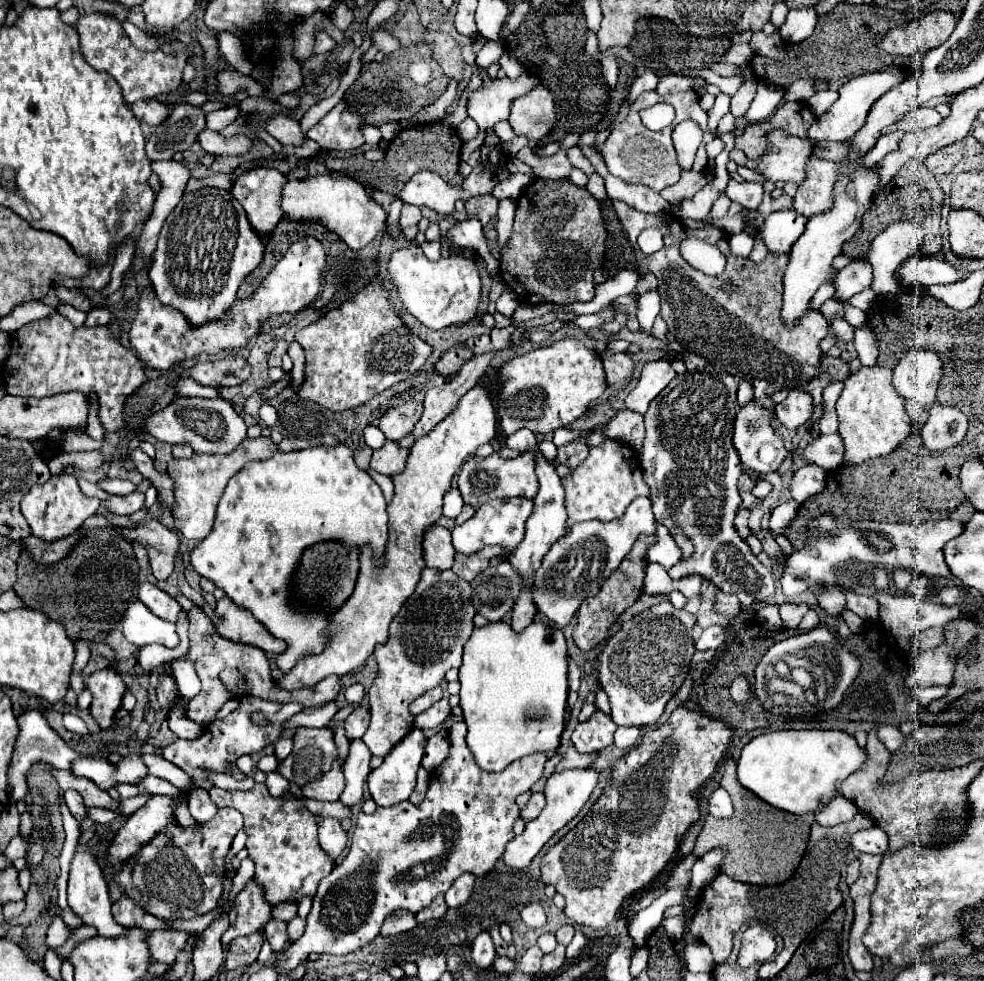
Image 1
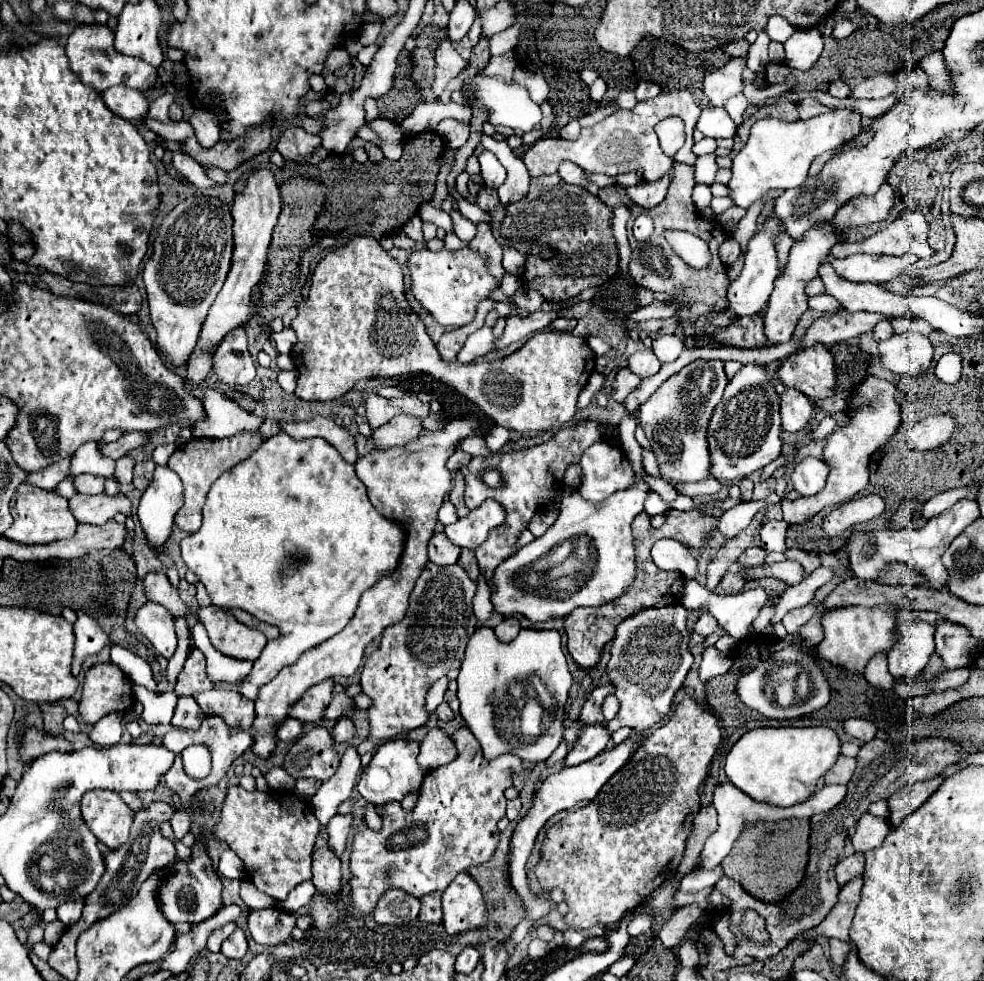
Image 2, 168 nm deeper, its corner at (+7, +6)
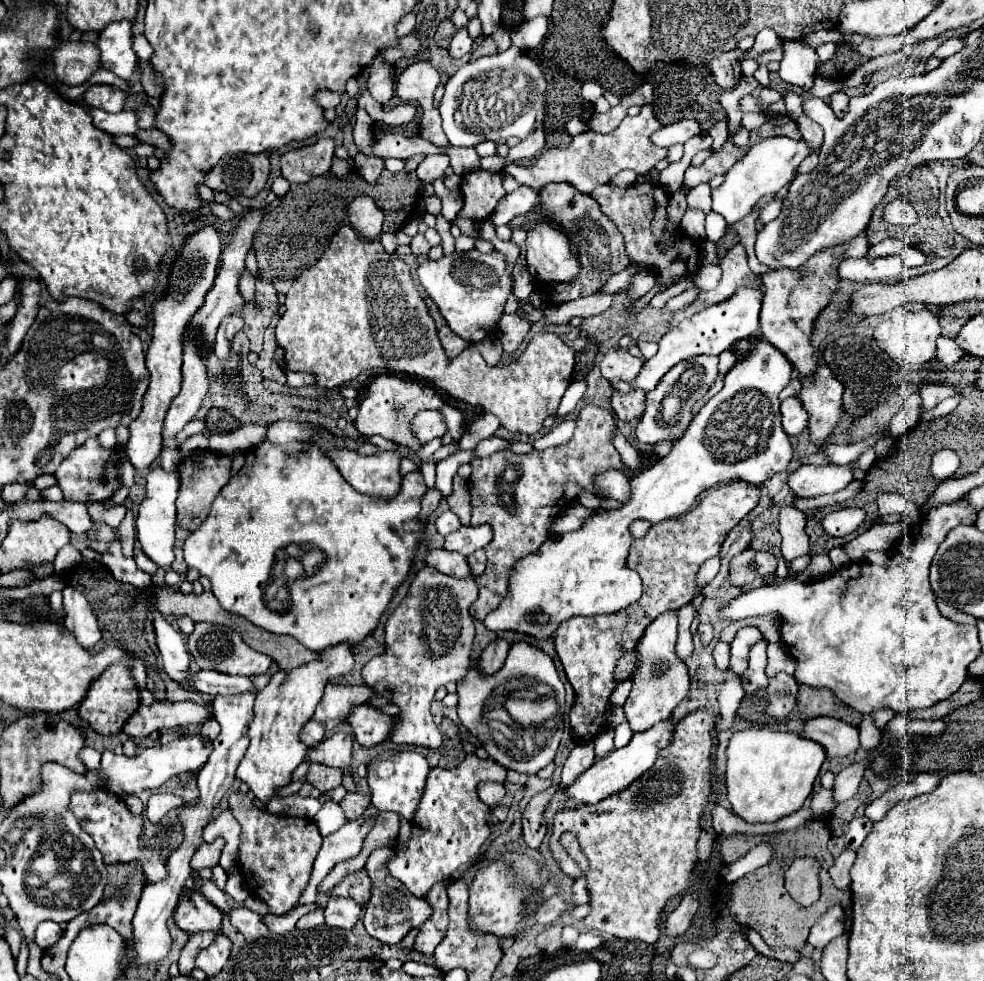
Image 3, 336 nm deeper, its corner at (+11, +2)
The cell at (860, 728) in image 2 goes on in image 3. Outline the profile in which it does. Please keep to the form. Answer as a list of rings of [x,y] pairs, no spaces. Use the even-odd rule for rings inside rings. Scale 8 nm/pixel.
[[[814,717],[804,725],[802,735],[822,743],[828,757],[846,757],[860,749],[858,727],[834,717]]]

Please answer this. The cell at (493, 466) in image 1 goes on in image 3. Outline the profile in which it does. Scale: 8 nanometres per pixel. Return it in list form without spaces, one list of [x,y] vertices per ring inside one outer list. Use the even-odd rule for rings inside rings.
[[[586,405],[584,409],[590,411],[580,411],[574,437],[564,445],[522,455],[514,451],[498,451],[470,463],[472,475],[468,479],[468,489],[472,523],[490,523],[494,531],[494,539],[484,549],[488,555],[488,567],[476,577],[480,597],[470,607],[474,619],[484,621],[486,615],[502,603],[506,597],[508,573],[514,561],[542,545],[562,507],[572,503],[582,489],[594,493],[592,477],[598,469],[616,467],[626,471],[618,451],[612,445],[612,431],[616,429],[612,413],[596,405]]]

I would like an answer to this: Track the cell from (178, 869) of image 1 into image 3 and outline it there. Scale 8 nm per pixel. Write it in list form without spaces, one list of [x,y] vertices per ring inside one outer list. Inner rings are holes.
[[[186,889],[180,897],[174,921],[186,933],[220,931],[222,911],[216,909],[216,905],[212,905],[200,891]]]

